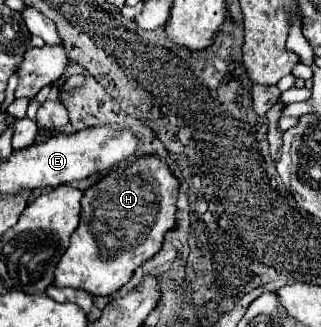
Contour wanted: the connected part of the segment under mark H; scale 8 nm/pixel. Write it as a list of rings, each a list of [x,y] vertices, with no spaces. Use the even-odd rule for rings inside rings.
[[[143,155],[111,169],[83,193],[81,221],[55,269],[55,285],[83,289],[91,295],[111,295],[121,289],[133,271],[161,249],[165,233],[175,227],[177,191],[179,181],[167,161],[157,155]]]

